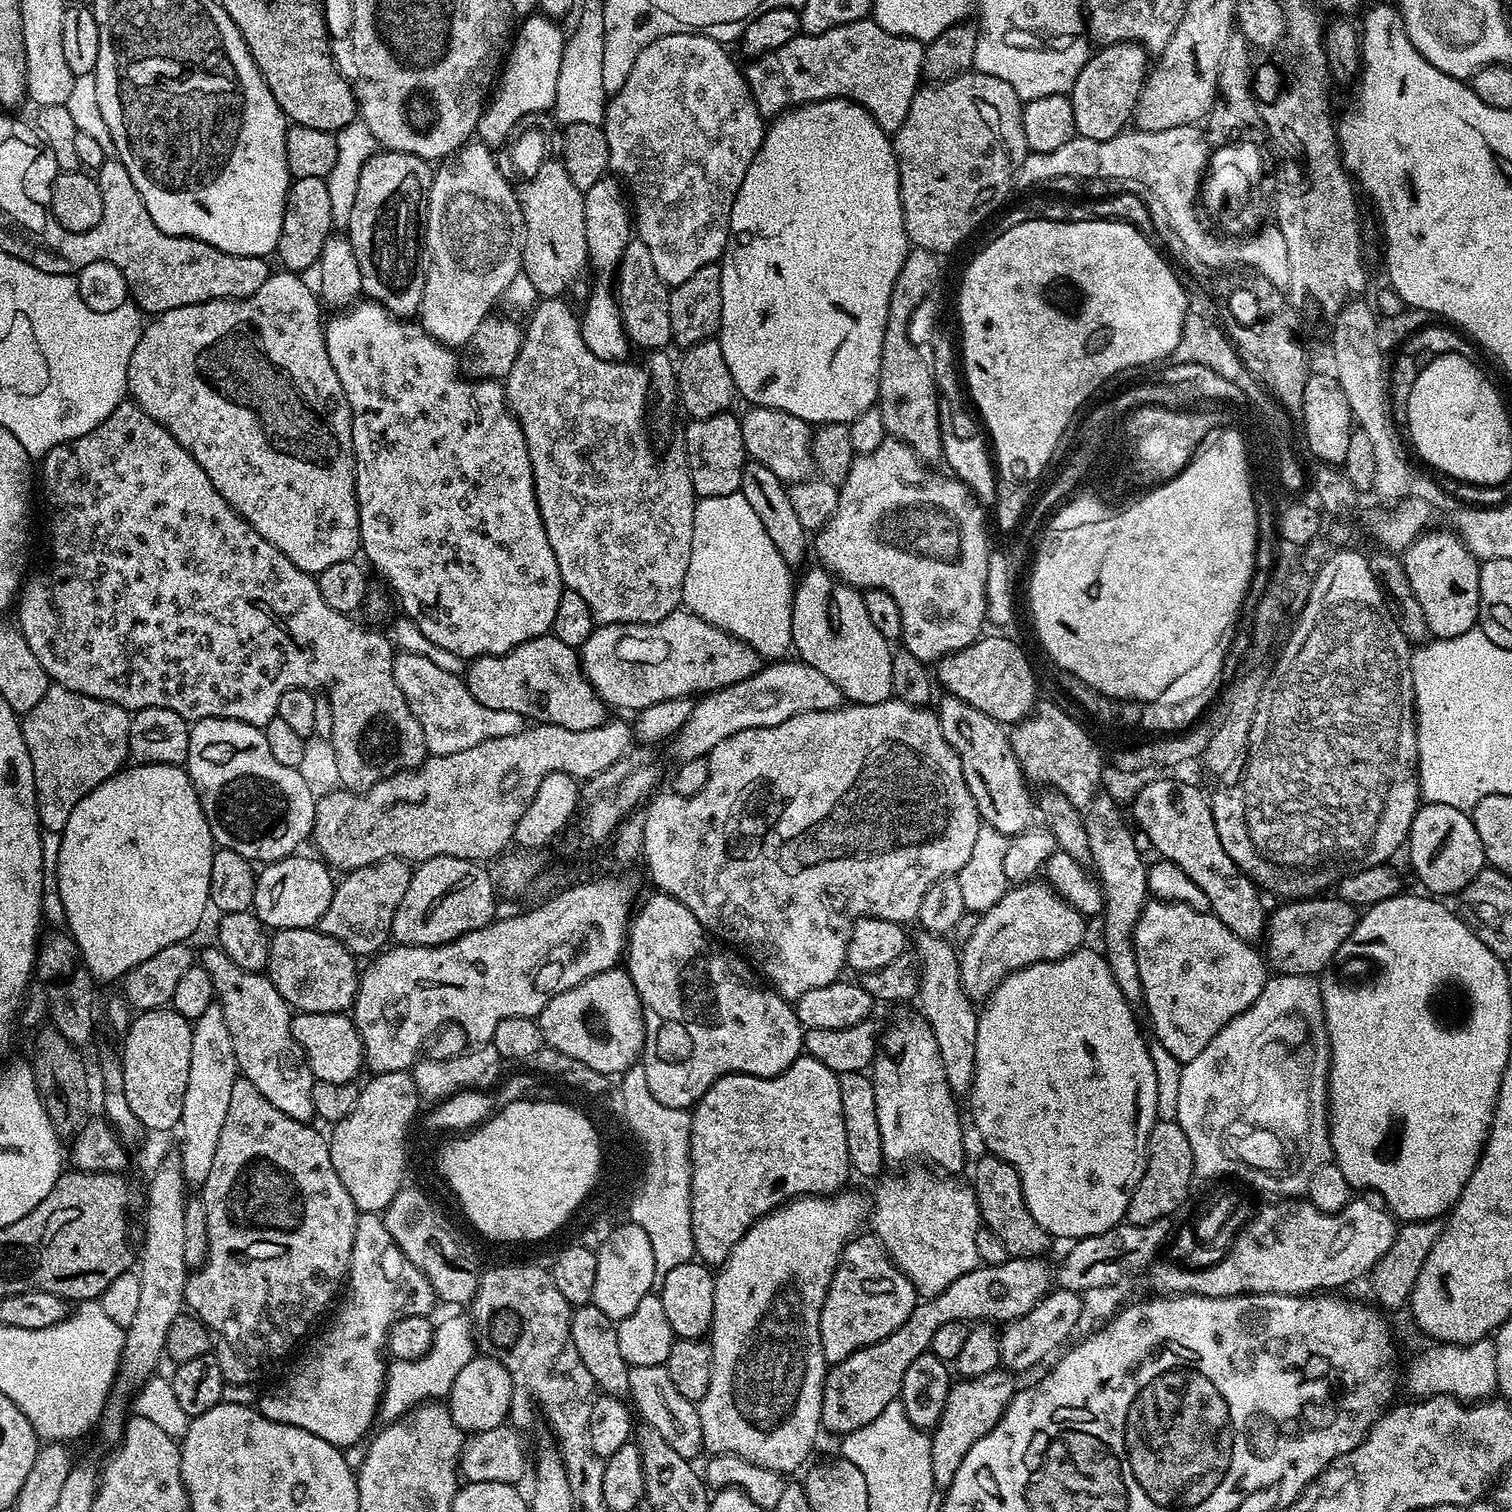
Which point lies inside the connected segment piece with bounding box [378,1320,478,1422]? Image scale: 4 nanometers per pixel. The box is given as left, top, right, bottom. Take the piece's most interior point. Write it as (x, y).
(407, 1383)

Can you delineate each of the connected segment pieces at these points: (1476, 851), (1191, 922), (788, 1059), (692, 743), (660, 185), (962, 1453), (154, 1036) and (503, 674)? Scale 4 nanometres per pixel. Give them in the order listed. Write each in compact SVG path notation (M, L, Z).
M1421 803L1408 831L1406 853L1416 876L1440 898L1459 894L1486 867L1482 842L1471 815L1463 808Z
M1149 899L1144 905L1140 921L1132 932L1132 945L1136 951L1138 974L1144 987L1144 1004L1152 1019L1152 1028L1160 1044L1181 1065L1190 1058L1198 1058L1210 1038L1222 1030L1238 1014L1242 1014L1262 994L1266 979L1266 960L1255 952L1247 940L1238 938L1211 911L1199 912L1185 904L1170 904L1167 900Z
M662 891L655 895L635 909L626 945L626 971L634 982L634 990L638 990L644 1011L642 1063L650 1094L654 1094L662 1106L688 1110L723 1076L732 1076L735 1072L744 1076L783 1074L805 1051L805 1027L798 1022L795 1007L771 987L751 988L746 981L739 980L712 949L713 941L698 918L673 896Z
M796 658L769 663L750 678L701 695L699 700L693 705L690 718L686 718L682 728L671 737L670 745L672 744L672 752L677 761L707 757L708 752L714 750L718 742L730 738L730 734L778 726L786 722L786 718L807 712L834 710L845 703L838 686L834 686L826 674Z
M674 33L658 38L637 54L625 84L617 92L611 93L604 109L602 127L608 143L609 169L626 185L630 193L630 204L634 209L635 235L650 250L650 258L654 258L654 270L658 270L658 278L662 278L662 282L669 286L686 282L686 278L702 270L702 266L717 263L723 257L724 247L728 244L730 210L734 206L734 198L742 186L742 178L746 178L746 170L750 170L750 162L754 162L754 154L758 154L764 141L765 117L760 115L756 103L752 100L745 73L736 69L736 64L728 57L727 50L729 49L723 43L698 33Z
M1007 1370L987 1372L981 1376L961 1379L948 1389L948 1397L940 1415L940 1421L930 1432L930 1470L937 1489L946 1490L962 1466L962 1458L970 1454L970 1446L986 1435L999 1422L1008 1403L1018 1391L1013 1373Z
M171 1006L155 1008L153 1012L133 1015L122 1039L124 1093L134 1118L149 1133L173 1131L182 1118L186 1082L190 1082L192 1024Z
M551 634L522 642L503 656L475 657L467 665L466 683L470 694L474 694L482 706L490 706L490 710L510 710L528 722L553 724L566 730L590 730L602 726L610 716L609 705L604 703L604 699L592 689L592 684L584 676L577 649L566 646L566 642Z

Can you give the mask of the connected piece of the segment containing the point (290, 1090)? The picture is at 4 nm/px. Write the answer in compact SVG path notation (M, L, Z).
M218 946L208 948L204 953L199 953L199 967L204 968L210 974L214 982L216 1000L220 1005L222 1014L226 1018L226 1030L230 1030L230 1042L234 1042L234 1058L239 1075L258 1089L258 1094L270 1102L270 1106L278 1106L282 1114L286 1114L295 1120L311 1121L316 1116L314 1110L314 1098L312 1086L314 1077L310 1066L304 1063L304 1052L298 1046L298 1042L292 1033L293 1009L284 1001L282 994L273 986L267 975L259 972L243 972Z

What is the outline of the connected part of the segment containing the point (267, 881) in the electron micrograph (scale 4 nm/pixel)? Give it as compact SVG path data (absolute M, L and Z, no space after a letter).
M293 854L284 860L273 860L259 869L252 908L256 917L269 930L315 928L322 914L326 914L326 906L330 906L334 879L328 873L329 865L323 859L311 860L308 856L300 855Z

